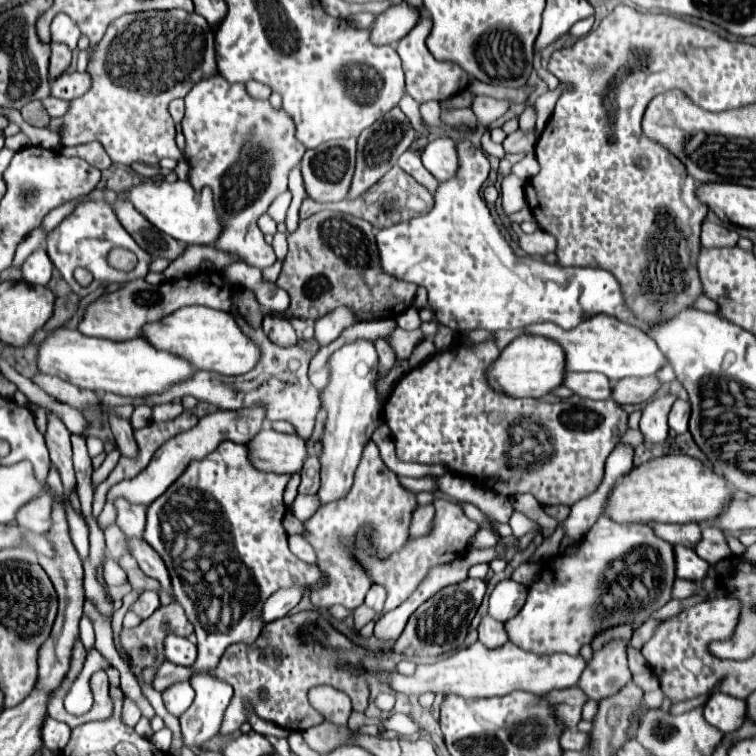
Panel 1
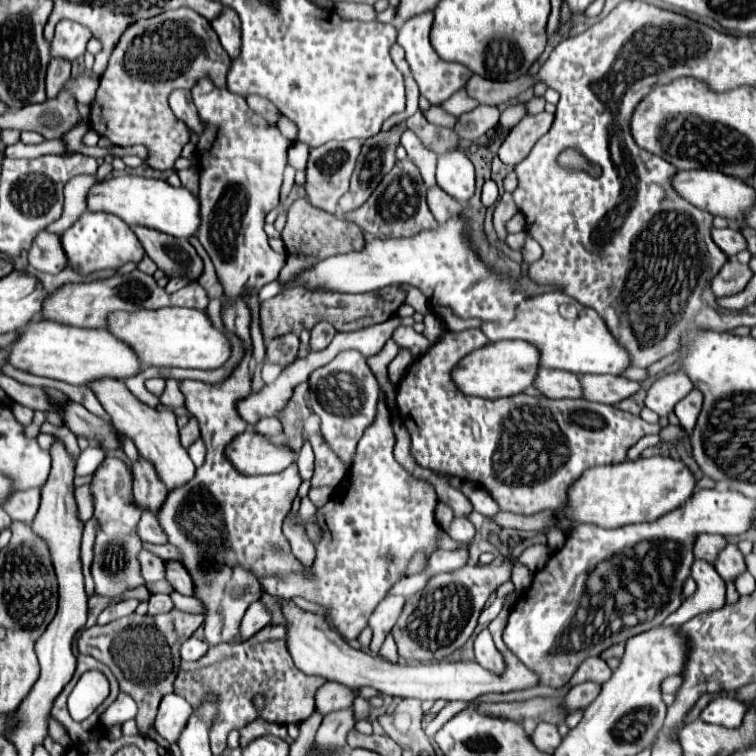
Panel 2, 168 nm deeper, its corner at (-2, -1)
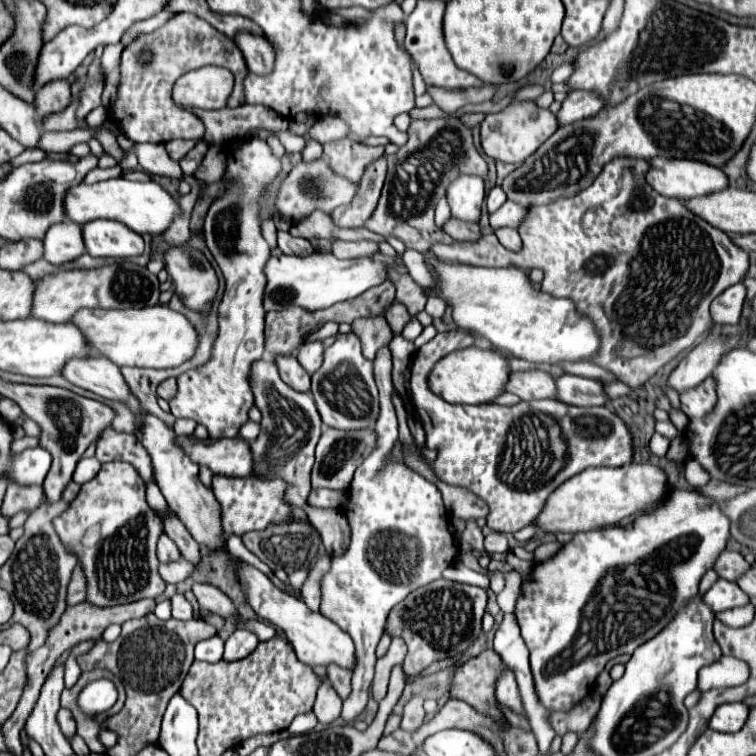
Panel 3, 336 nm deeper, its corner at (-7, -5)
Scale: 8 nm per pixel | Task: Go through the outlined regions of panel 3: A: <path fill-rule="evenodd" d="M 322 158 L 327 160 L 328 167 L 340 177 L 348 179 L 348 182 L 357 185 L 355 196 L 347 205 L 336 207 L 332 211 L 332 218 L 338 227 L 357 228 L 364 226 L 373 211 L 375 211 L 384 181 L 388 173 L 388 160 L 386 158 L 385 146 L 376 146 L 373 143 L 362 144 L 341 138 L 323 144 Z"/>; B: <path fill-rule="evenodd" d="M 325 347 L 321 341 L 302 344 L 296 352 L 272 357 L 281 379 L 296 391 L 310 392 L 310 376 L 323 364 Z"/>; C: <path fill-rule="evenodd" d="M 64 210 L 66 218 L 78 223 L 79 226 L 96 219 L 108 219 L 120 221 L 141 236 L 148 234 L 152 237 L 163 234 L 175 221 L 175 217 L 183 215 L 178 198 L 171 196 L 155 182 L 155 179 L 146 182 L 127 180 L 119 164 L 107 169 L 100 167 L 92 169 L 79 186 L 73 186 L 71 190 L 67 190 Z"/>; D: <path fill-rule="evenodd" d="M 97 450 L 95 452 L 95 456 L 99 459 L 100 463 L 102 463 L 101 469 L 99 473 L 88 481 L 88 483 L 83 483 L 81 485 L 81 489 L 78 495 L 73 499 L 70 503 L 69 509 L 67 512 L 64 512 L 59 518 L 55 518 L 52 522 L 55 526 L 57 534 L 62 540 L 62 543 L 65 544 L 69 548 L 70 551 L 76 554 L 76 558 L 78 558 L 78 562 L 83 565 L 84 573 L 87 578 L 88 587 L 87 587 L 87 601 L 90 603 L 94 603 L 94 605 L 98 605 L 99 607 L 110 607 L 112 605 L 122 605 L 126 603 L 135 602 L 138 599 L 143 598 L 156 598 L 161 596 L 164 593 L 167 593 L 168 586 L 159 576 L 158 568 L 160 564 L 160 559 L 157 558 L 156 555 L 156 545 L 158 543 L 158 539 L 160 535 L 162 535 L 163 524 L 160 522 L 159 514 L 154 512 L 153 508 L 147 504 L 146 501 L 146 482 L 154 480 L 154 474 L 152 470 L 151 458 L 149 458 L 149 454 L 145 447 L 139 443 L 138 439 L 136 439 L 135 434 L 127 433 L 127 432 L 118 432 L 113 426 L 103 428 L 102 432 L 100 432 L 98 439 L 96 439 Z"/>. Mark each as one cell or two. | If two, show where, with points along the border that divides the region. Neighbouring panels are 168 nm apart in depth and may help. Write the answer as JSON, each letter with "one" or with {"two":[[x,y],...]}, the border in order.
{"A":{"two":[[384,155],[375,158],[365,168],[357,185]]},"B":{"two":[[296,352],[298,362],[309,376]]},"C":{"two":[[122,175],[90,184],[82,182]]},"D":{"two":[[102,464],[108,460],[126,461],[146,481]]}}

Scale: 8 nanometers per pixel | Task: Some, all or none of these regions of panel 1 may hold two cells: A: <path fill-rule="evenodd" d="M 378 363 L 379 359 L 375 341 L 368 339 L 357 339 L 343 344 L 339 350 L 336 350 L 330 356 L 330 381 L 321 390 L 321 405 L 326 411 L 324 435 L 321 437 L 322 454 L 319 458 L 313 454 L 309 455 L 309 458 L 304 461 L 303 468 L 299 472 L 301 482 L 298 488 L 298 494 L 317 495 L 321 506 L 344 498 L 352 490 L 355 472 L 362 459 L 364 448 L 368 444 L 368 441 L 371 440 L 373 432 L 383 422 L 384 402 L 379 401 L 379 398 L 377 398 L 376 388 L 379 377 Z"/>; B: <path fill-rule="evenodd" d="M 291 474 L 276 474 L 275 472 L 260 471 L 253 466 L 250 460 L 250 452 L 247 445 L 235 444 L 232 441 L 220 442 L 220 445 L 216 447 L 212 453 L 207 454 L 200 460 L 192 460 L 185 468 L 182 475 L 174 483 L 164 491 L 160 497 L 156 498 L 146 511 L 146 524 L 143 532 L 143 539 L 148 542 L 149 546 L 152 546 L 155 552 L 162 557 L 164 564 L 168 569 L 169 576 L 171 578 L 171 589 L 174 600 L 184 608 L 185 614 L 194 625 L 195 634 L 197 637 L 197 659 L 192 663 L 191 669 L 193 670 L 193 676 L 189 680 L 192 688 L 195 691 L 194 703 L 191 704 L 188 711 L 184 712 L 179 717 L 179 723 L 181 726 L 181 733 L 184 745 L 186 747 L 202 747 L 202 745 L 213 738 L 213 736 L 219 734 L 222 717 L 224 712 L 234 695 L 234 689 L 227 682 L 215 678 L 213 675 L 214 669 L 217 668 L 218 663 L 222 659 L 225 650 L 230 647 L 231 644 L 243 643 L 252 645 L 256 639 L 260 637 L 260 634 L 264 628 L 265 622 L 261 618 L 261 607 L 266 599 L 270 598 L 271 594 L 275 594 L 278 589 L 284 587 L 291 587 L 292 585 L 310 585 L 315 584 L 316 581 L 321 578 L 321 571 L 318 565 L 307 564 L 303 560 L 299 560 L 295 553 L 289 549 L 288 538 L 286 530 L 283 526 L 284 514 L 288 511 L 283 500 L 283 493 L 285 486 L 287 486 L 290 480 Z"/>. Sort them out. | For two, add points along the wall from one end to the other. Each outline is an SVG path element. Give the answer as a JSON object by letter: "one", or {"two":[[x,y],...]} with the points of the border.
{"A":{"two":[[319,458],[320,469],[317,494]]},"B":"one"}

